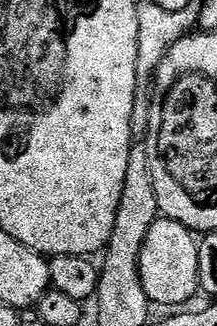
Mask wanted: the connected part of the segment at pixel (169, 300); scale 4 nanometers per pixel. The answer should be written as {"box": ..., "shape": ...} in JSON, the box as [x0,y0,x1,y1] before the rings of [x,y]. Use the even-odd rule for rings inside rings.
{"box":[140,217,200,308],"shape":[[[160,217],[149,228],[140,250],[140,278],[151,304],[183,308],[187,301],[200,293],[198,254],[200,239],[192,231],[171,218]]]}

